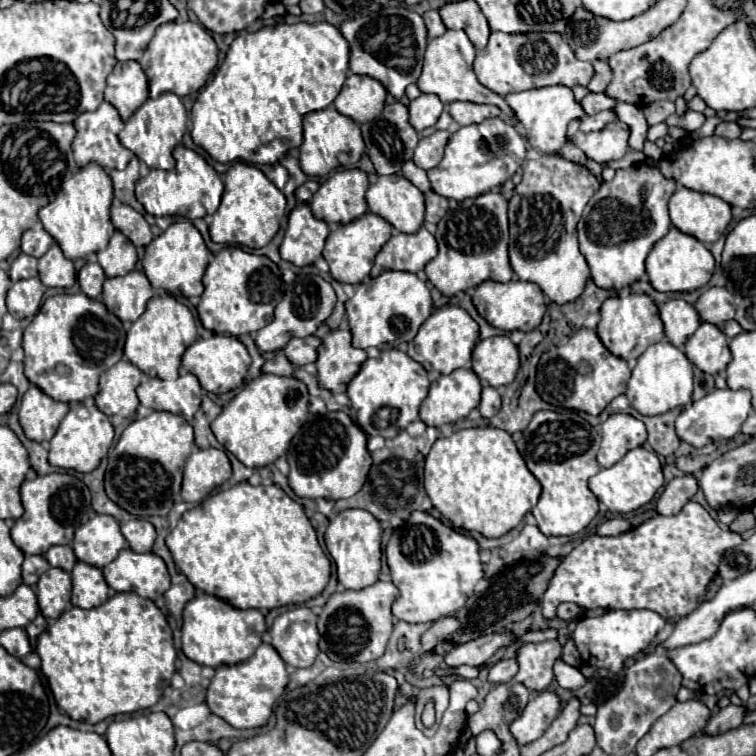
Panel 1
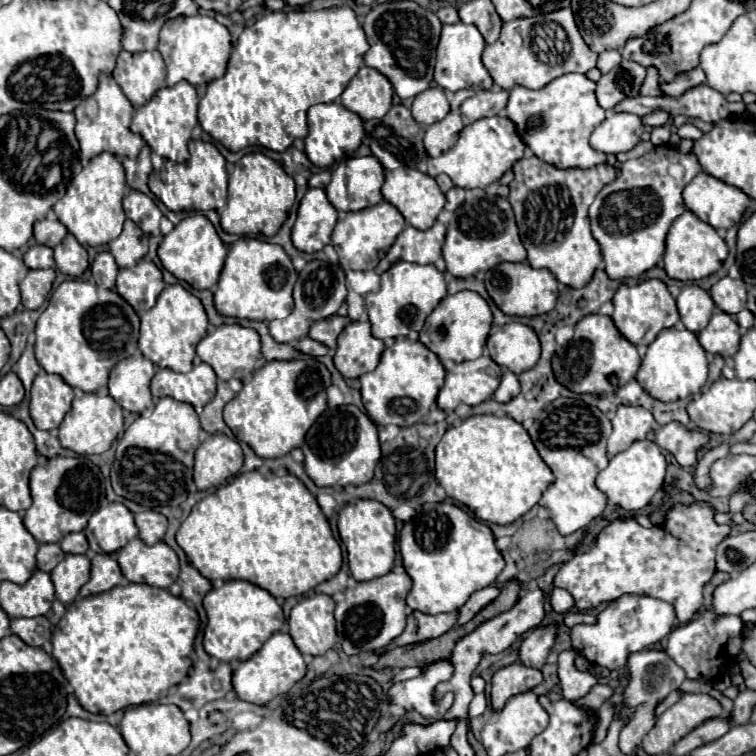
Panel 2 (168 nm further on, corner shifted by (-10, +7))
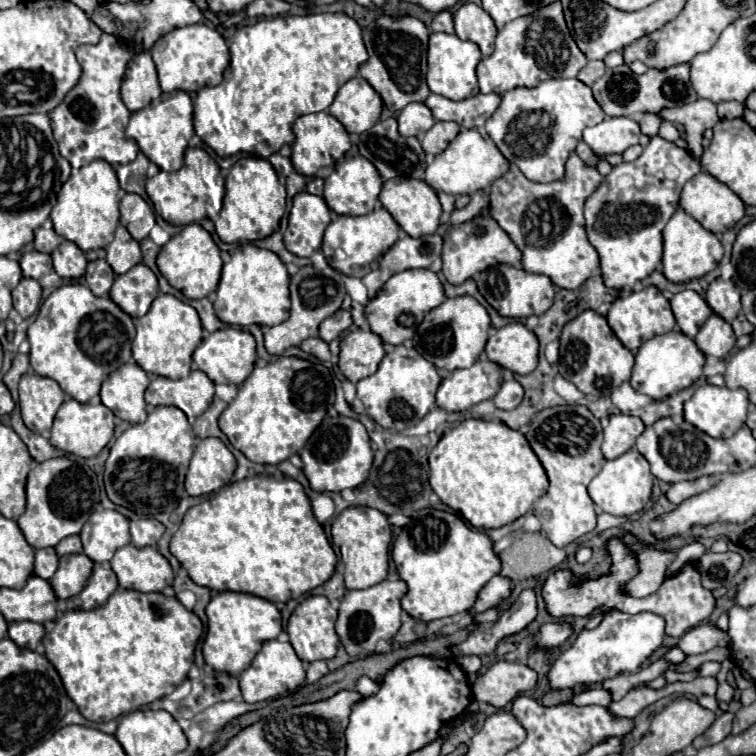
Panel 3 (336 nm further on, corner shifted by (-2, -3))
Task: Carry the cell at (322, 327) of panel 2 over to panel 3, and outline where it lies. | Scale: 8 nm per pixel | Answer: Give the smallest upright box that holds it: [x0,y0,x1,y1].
[320,310,352,342]

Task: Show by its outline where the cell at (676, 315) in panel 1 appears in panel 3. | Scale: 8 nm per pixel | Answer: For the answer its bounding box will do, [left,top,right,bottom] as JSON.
[670,290,712,338]

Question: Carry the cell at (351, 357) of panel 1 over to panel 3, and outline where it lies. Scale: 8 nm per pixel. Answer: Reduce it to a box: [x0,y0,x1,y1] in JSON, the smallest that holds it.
[338,330,384,382]

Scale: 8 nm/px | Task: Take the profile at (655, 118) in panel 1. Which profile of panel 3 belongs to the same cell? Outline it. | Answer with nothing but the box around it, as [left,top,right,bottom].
[638,114,662,136]

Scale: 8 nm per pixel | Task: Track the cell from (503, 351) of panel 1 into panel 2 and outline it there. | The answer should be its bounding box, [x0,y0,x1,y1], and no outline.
[488,322,540,374]

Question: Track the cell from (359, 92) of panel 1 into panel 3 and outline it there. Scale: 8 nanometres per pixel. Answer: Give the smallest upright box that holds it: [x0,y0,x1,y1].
[330,76,382,134]

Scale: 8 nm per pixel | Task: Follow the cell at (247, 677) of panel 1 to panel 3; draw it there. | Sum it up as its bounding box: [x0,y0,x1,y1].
[240,640,306,702]

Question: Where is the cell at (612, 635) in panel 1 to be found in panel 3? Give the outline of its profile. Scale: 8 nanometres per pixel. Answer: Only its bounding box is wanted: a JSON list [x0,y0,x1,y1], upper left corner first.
[548,610,664,690]

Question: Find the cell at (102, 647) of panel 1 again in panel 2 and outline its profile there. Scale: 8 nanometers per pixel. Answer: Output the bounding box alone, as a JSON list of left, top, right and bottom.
[52,584,198,714]

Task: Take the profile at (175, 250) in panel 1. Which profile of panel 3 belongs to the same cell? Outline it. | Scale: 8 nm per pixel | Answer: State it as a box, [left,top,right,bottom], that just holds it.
[156,224,222,298]

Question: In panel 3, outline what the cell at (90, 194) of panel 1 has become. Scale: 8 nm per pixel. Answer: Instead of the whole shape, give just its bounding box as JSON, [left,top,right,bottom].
[50,160,120,252]

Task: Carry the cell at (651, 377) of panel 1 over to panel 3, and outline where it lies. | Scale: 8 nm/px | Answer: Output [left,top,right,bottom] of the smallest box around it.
[630,330,706,400]

